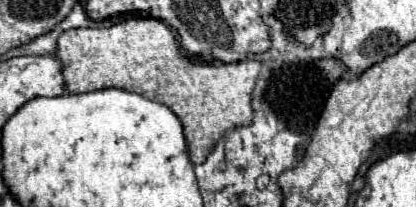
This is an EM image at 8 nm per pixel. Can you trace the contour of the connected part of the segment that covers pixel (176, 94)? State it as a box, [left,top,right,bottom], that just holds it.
[56,17,260,164]

